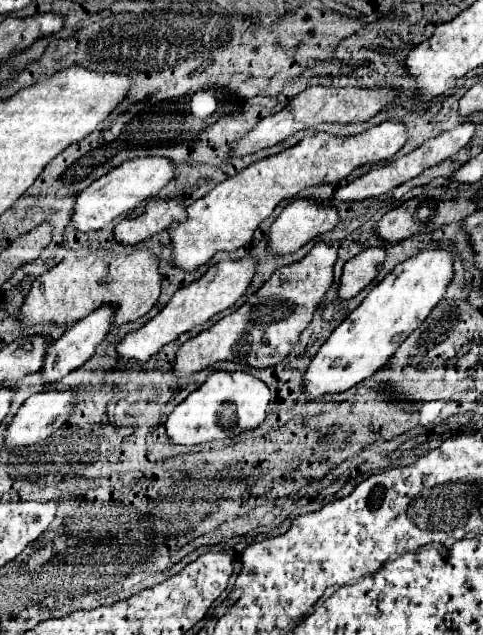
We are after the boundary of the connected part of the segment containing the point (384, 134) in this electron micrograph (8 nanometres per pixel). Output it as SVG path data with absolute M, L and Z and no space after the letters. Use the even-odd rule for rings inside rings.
M382 122L362 134L350 138L336 138L332 134L314 134L300 144L282 150L276 156L268 156L260 162L246 166L236 176L214 186L204 198L186 208L188 220L182 224L170 224L172 238L172 266L194 272L206 264L216 252L234 252L246 246L254 230L266 220L282 200L294 198L300 190L318 184L336 184L358 166L376 164L392 158L408 140L406 126L400 122Z

